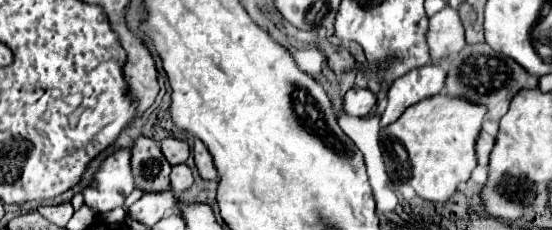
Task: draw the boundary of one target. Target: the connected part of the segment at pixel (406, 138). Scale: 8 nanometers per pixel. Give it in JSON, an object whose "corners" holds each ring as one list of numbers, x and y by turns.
{"corners":[[436,94,410,106,396,122,380,130,380,144,384,152,386,172,398,182,408,182,414,192,430,202,446,202,460,182,466,182,476,168,476,140,486,118,486,106,476,106,466,102,466,98,448,98,446,94]]}

